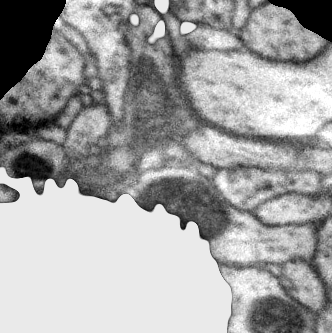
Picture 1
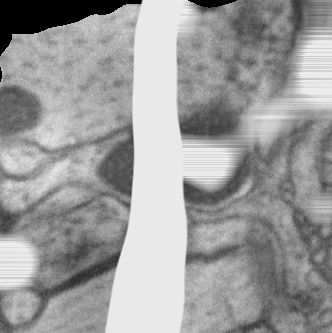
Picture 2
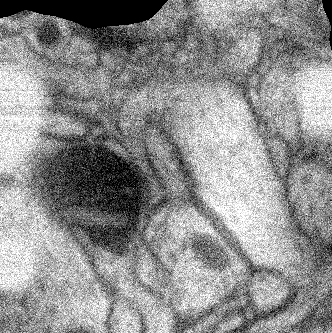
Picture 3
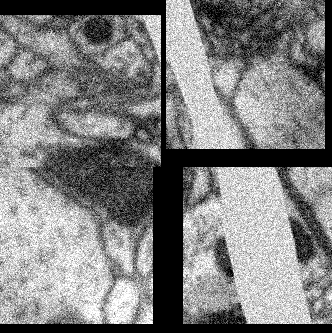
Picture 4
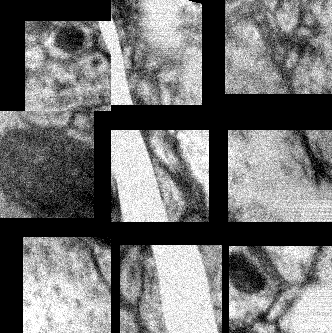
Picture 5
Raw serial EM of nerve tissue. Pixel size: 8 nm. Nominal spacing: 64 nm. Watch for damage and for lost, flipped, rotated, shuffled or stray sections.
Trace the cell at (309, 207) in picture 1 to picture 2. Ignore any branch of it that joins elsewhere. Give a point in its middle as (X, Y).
(67, 196)

